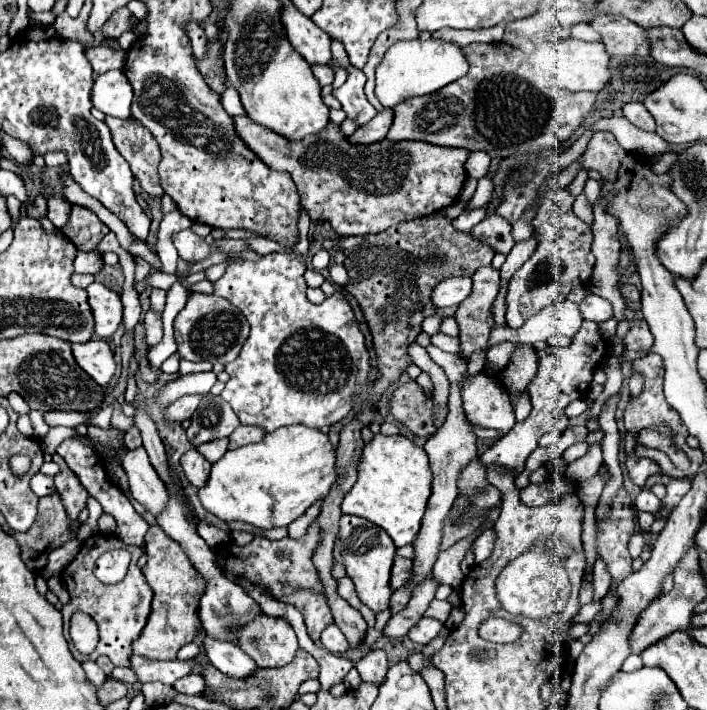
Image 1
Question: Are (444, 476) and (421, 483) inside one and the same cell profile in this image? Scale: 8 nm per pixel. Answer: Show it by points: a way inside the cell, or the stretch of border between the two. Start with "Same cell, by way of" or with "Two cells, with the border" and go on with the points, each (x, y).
Two cells, with the border (413, 545), (414, 541), (418, 538), (422, 526), (422, 519), (431, 497), (434, 480), (430, 460), (422, 444)

